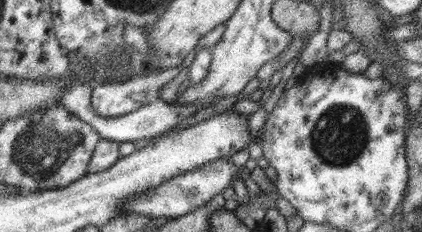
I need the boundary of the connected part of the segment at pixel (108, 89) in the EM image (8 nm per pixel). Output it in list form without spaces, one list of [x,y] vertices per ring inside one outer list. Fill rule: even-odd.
[[[182,66],[156,70],[121,83],[99,83],[92,88],[92,107],[99,115],[115,117],[129,114],[160,98],[160,91],[173,80]]]

